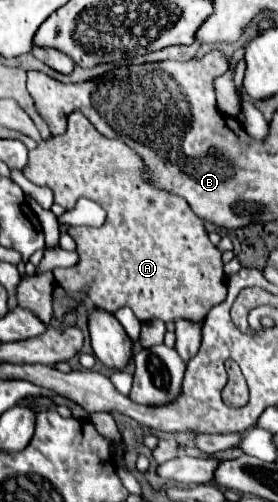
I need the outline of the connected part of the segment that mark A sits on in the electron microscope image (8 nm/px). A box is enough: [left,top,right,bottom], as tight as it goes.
[18,112,227,322]

